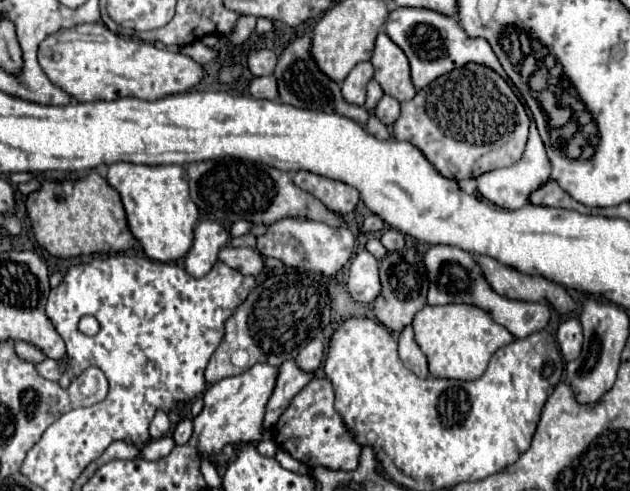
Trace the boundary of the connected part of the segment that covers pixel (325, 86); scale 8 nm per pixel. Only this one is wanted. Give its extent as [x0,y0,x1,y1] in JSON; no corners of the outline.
[275,35,369,125]

